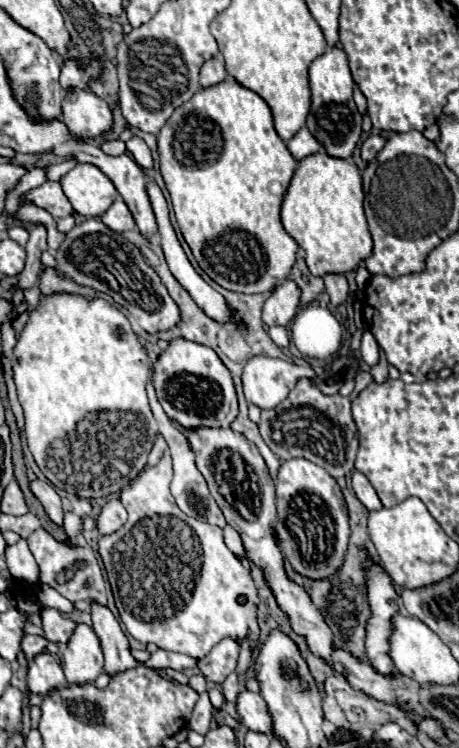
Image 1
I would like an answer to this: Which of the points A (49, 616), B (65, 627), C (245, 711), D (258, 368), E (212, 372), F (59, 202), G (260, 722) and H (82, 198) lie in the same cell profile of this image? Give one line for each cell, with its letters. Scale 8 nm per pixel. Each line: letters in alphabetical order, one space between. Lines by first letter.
A B
C G
D
E
F
H

